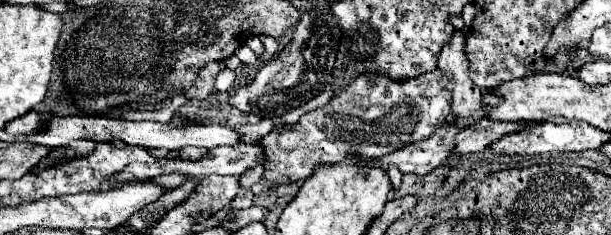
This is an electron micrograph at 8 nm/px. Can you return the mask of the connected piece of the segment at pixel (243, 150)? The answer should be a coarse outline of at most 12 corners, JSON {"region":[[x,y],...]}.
{"region":[[261,144],[219,146],[205,158],[133,162],[119,178],[241,176],[267,156]]}

